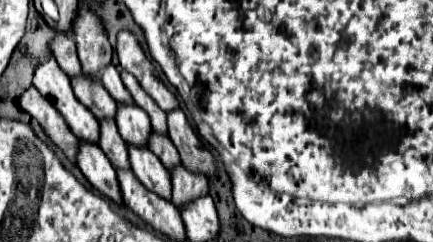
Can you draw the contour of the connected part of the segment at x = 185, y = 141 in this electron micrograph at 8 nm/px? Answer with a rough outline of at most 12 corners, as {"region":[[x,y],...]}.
{"region":[[168,111],[168,137],[190,171],[214,175],[208,153],[184,111]]}

